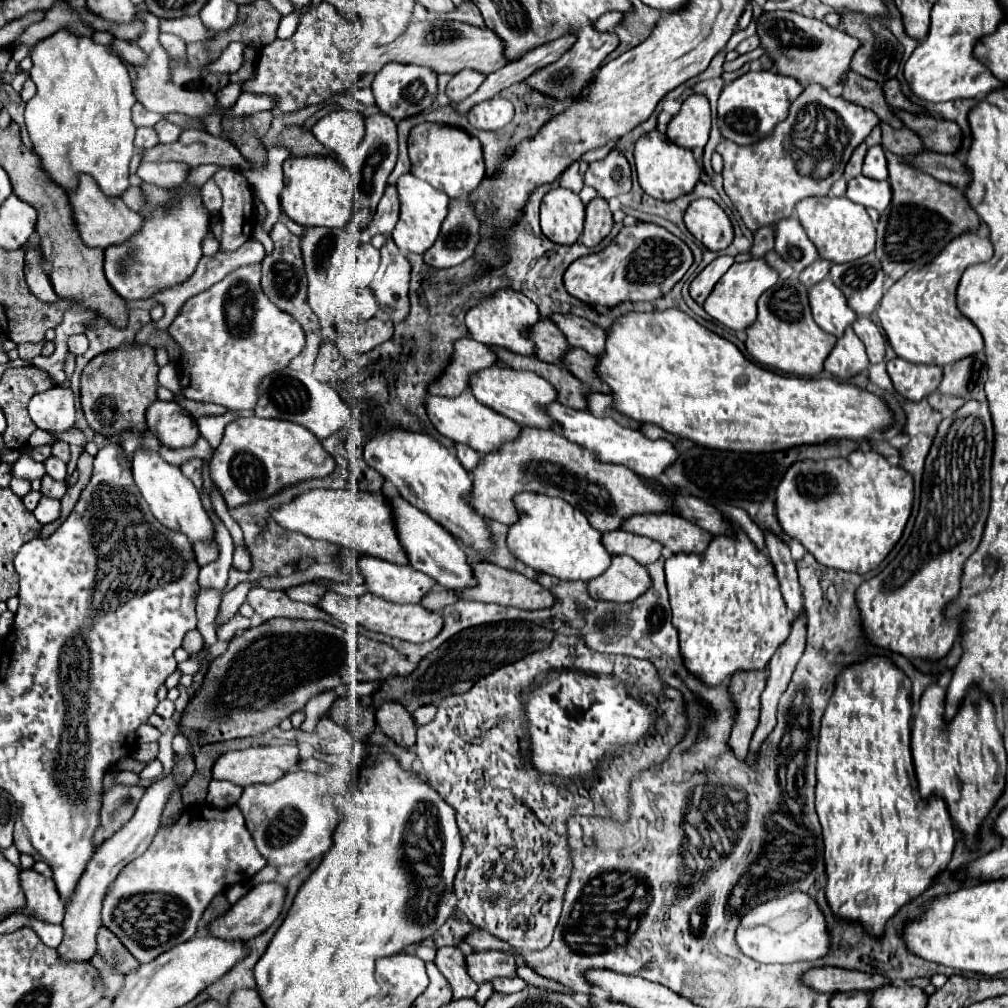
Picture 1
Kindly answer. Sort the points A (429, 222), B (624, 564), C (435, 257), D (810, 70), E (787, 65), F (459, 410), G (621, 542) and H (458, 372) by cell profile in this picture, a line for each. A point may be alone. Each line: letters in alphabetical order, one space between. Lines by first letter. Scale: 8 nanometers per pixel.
A
B
C
D E
F
G
H

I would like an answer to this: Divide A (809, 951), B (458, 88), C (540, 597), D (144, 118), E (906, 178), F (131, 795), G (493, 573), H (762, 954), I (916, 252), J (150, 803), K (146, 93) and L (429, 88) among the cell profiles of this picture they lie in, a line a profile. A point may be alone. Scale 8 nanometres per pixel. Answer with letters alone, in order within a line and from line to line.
A H
B
C G
D
E I
F
J
K
L

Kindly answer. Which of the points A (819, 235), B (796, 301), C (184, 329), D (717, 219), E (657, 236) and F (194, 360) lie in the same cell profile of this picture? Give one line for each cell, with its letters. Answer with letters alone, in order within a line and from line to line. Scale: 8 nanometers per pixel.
A
B
C F
D
E

